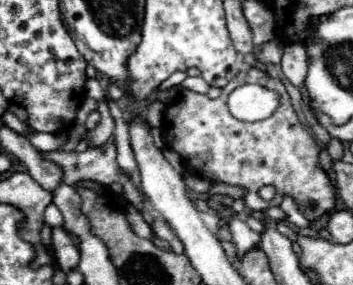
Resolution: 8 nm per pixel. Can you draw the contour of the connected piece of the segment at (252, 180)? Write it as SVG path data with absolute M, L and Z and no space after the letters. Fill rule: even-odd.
M248 68L246 72L240 72L216 100L192 90L180 90L176 100L166 108L162 122L164 138L172 140L170 148L174 144L174 150L182 156L184 164L192 168L192 172L212 182L226 182L246 188L246 206L250 210L268 210L272 206L280 206L284 196L292 196L300 212L310 222L314 222L336 206L336 188L318 164L320 146L300 124L284 84L278 78L268 76L260 68ZM250 82L262 84L280 94L280 108L266 120L242 122L232 118L232 114L228 112L228 94L234 88ZM266 184L272 184L278 190L270 202L262 200L258 194L258 190ZM308 202L316 202L316 208L310 208Z

